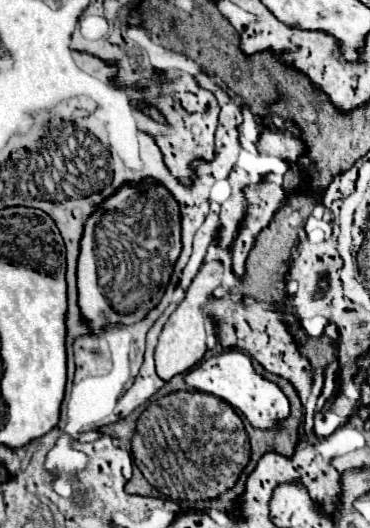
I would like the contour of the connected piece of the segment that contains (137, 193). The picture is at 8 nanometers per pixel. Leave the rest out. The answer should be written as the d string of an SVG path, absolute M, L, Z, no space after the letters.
M144 178L140 184L138 190L130 184L122 185L100 202L98 210L84 222L76 286L82 322L94 336L102 336L102 330L110 324L136 324L146 312L156 308L182 250L182 214L178 202L160 182Z

